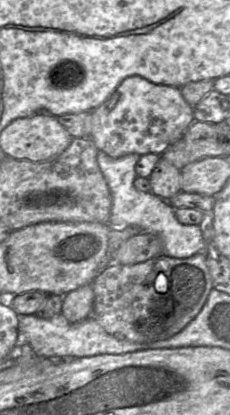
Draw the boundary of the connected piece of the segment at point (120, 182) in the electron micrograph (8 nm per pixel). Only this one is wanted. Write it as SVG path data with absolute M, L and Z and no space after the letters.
M99 151L97 155L98 166L110 190L112 205L108 225L111 229L124 229L130 225L136 225L142 229L142 233L149 233L158 236L164 246L163 254L174 258L188 258L206 248L206 242L203 238L199 225L181 224L175 217L175 209L164 199L154 195L152 192L143 193L135 189L134 180L137 177L135 166L140 159L140 155L131 153L119 158L112 158L106 153Z

